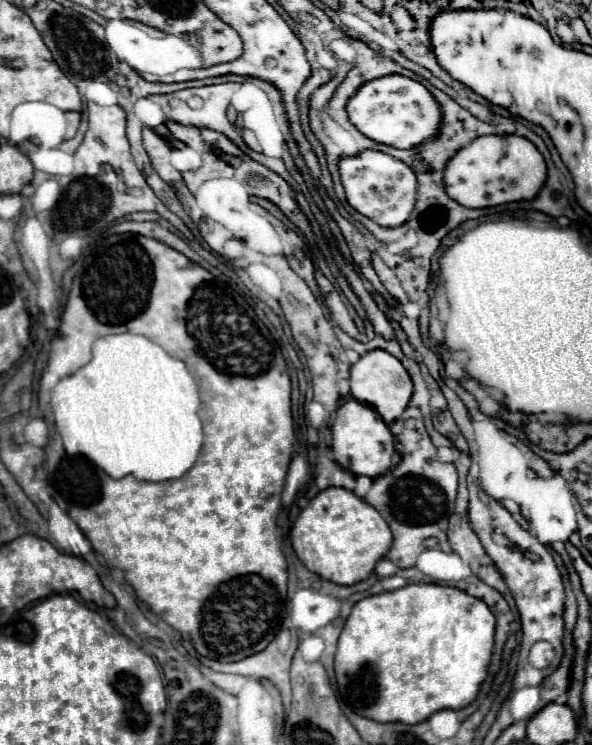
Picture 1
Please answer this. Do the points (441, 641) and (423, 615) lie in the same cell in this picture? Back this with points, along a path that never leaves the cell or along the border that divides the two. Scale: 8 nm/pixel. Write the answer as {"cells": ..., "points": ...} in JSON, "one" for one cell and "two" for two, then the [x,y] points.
{"cells":"one","points":[[439,624]]}

